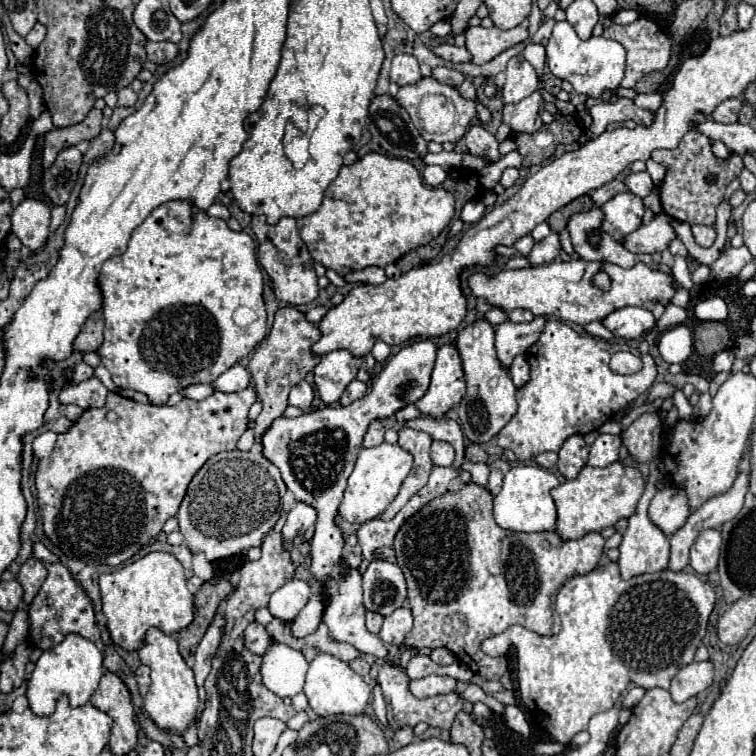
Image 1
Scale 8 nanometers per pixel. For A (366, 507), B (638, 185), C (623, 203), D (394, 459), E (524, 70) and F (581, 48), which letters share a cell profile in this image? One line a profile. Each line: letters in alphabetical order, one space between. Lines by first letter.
A D
B
C
E
F

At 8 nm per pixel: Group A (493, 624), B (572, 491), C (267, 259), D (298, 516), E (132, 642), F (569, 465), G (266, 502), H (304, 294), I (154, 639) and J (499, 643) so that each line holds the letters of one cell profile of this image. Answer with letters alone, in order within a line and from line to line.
A
B
C H
D
E
F
G
I
J

